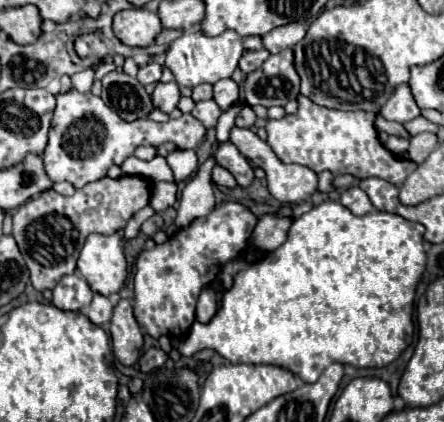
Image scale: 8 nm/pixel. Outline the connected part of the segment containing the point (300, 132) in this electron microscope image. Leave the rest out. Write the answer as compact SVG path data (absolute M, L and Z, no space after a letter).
M297 96L299 108L295 114L287 114L281 120L267 120L267 144L285 164L295 162L301 166L311 168L313 172L329 170L333 176L339 174L353 174L357 178L383 178L395 186L401 186L403 180L417 168L415 162L403 160L381 146L377 128L375 128L375 114L373 112L341 112L329 110L307 96Z

